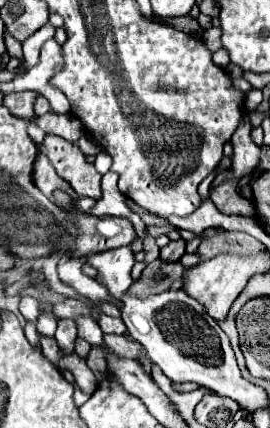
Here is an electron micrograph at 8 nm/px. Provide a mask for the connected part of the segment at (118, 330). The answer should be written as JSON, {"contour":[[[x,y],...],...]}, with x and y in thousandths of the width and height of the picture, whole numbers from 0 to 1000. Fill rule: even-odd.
{"contour":[[[374,734],[367,743],[367,762],[381,766],[381,776],[426,776],[426,780],[463,780],[463,752],[448,743],[404,743],[389,734]]]}

